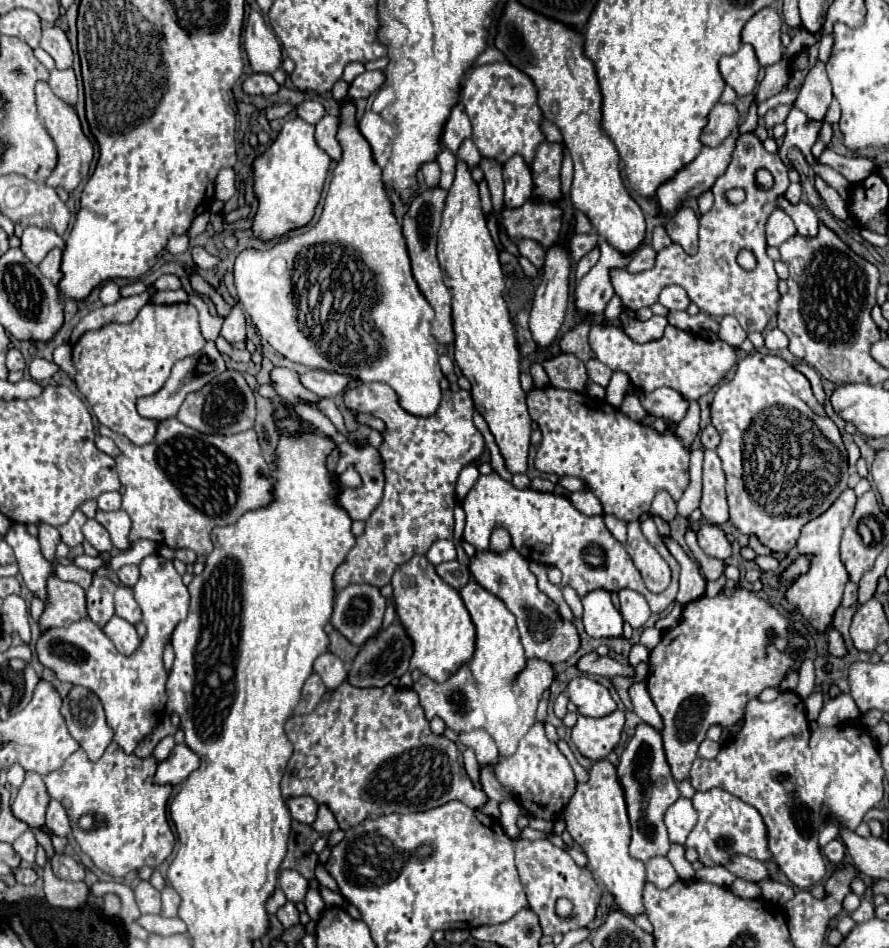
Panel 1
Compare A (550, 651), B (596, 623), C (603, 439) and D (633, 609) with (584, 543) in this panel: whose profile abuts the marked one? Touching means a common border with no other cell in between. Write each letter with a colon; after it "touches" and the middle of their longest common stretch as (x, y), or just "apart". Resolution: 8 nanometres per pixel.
A: touches (520, 554)
B: touches (596, 589)
C: touches (660, 557)
D: touches (638, 593)

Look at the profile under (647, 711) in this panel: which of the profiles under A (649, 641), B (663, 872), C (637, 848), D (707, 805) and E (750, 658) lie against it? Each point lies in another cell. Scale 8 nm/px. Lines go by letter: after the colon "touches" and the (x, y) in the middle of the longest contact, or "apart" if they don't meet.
A: apart
B: apart
C: touches (652, 726)
D: apart
E: touches (655, 706)

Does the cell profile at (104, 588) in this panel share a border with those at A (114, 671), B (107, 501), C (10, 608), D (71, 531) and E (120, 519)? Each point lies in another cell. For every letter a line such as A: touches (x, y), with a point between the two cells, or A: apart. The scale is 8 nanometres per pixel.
A: touches (94, 621)
B: apart
C: apart
D: apart
E: apart

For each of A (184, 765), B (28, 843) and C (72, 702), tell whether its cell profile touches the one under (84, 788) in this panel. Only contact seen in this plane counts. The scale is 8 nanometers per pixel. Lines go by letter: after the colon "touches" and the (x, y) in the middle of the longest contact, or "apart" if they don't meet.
A: touches (160, 784)
B: apart
C: touches (99, 757)

